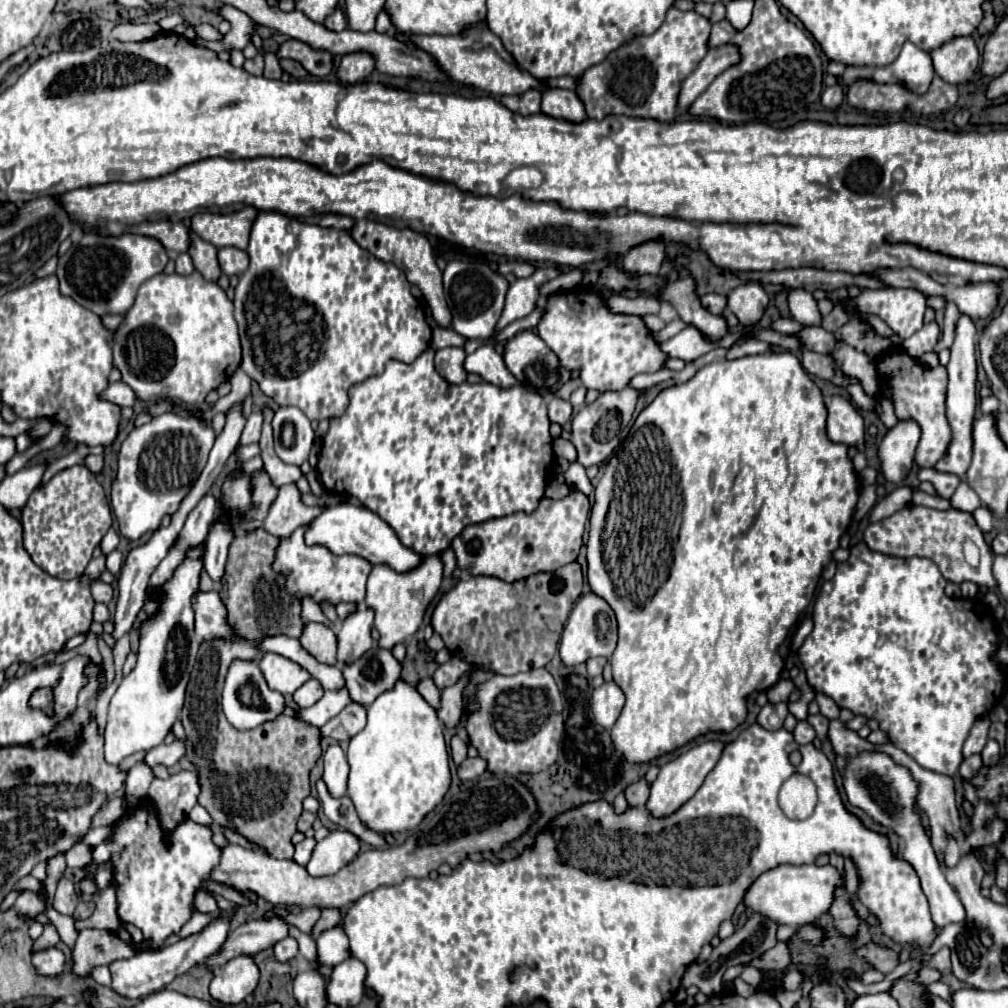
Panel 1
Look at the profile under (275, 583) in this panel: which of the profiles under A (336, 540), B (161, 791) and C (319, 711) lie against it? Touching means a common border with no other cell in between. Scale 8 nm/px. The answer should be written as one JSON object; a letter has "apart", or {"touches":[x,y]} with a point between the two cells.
{"A":"apart","B":{"touches":[198,783]},"C":{"touches":[307,723]}}

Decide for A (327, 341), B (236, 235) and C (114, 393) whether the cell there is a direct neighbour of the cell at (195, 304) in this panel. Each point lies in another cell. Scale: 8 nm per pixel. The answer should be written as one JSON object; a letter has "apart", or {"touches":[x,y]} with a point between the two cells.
{"A":{"touches":[238,333]},"B":"apart","C":{"touches":[131,388]}}

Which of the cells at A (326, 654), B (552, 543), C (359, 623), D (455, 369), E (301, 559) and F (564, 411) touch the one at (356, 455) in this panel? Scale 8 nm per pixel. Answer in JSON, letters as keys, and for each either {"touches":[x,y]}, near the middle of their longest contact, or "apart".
{"A":"apart","B":{"touches":[498,517]},"C":"apart","D":{"touches":[441,375]},"E":"apart","F":{"touches":[547,410]}}

